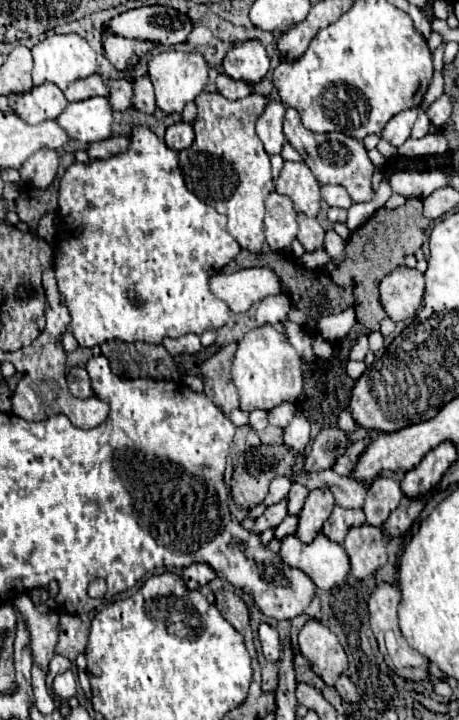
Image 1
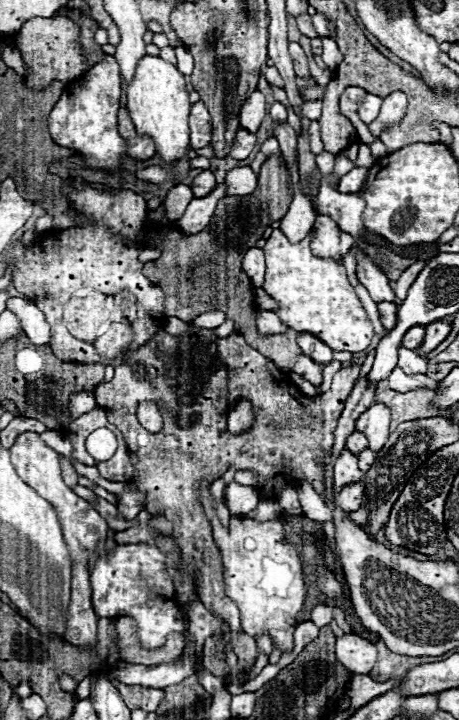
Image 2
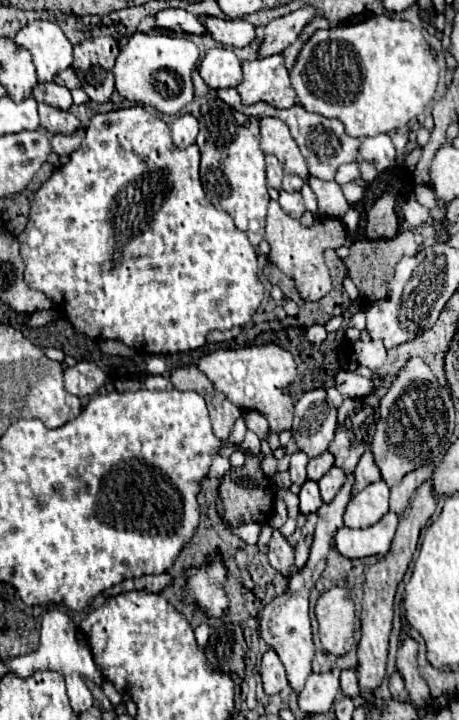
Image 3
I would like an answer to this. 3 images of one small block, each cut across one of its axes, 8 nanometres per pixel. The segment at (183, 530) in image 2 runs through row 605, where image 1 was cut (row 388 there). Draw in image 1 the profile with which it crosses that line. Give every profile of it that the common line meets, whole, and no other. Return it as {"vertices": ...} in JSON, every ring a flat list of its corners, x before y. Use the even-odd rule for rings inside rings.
{"vertices":[[226,344,220,352,210,356,202,366,202,380,204,380,204,394,224,412,230,414,238,408,238,394,230,380,230,364,236,352,236,344]]}

